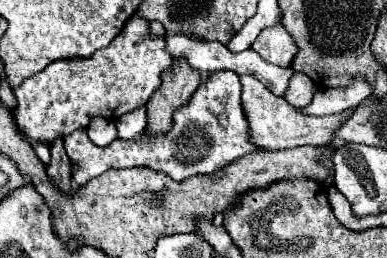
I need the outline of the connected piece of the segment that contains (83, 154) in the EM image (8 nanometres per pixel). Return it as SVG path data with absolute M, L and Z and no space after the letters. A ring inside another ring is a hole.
M229 70L211 72L203 84L193 92L189 104L181 106L173 114L173 128L167 134L145 134L131 140L113 140L109 146L95 146L87 130L77 130L65 140L65 150L77 168L72 172L72 180L78 186L87 184L95 176L101 176L109 168L151 168L163 172L169 178L181 182L191 176L209 176L231 164L233 160L253 152L253 144L247 134L247 120L241 108L241 84L239 76Z

